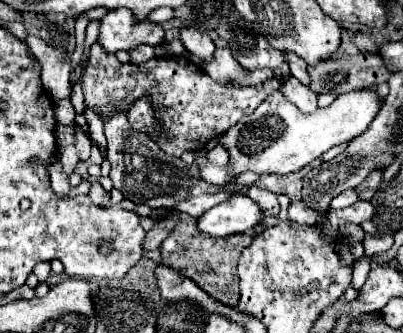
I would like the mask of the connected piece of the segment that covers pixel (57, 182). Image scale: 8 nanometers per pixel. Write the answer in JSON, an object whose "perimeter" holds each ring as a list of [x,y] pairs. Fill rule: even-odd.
{"perimeter":[[[53,161],[53,163],[49,165],[49,175],[51,175],[51,187],[53,187],[55,193],[67,195],[67,193],[73,189],[73,187],[69,185],[69,175],[63,173],[63,167],[61,167],[59,161]]]}

